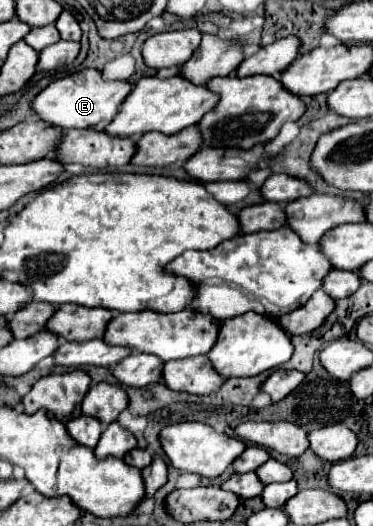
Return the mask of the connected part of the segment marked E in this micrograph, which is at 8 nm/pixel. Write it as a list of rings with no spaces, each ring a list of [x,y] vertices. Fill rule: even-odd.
[[[84,68],[80,72],[62,76],[54,82],[50,82],[44,90],[36,94],[30,108],[38,116],[38,120],[44,120],[56,128],[92,128],[102,130],[110,118],[114,118],[114,110],[118,110],[118,102],[130,94],[132,86],[128,82],[106,82],[102,80],[100,72],[94,68]]]

